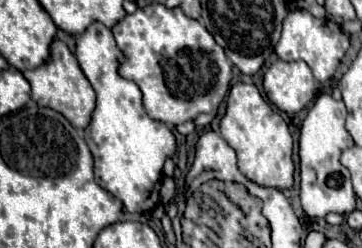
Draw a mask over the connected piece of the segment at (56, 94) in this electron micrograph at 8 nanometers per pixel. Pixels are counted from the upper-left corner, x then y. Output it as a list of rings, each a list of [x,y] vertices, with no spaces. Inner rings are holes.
[[[53,39],[51,49],[49,49],[49,59],[43,65],[25,71],[23,75],[31,83],[31,99],[37,105],[59,111],[77,129],[87,127],[89,115],[95,107],[95,91],[91,89],[87,77],[83,75],[79,63],[77,63],[77,59],[71,55],[71,51],[67,49],[67,45],[63,41]]]

